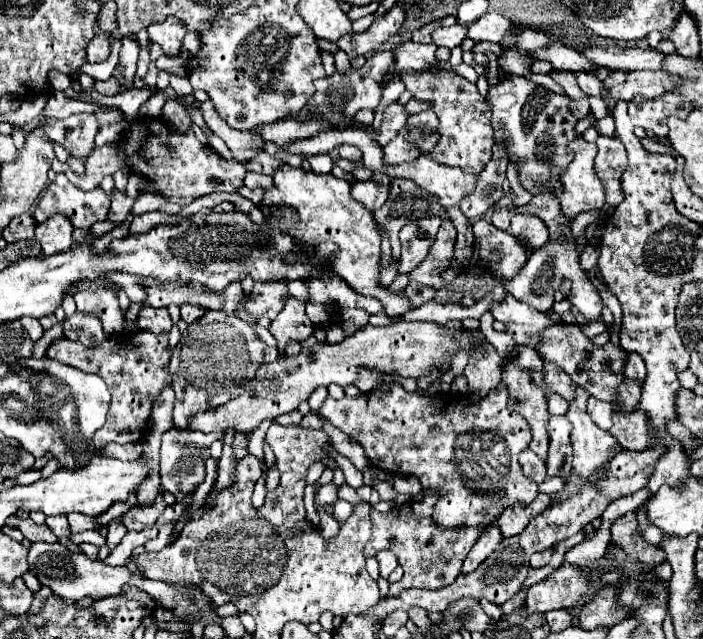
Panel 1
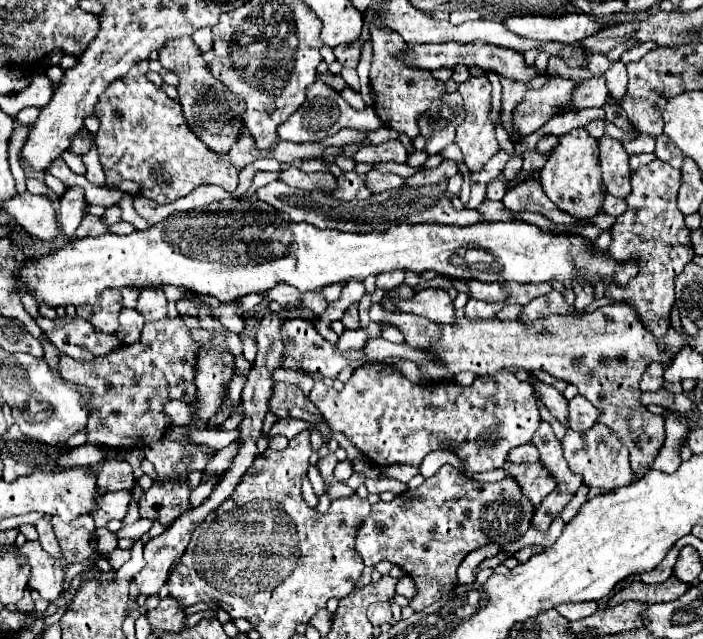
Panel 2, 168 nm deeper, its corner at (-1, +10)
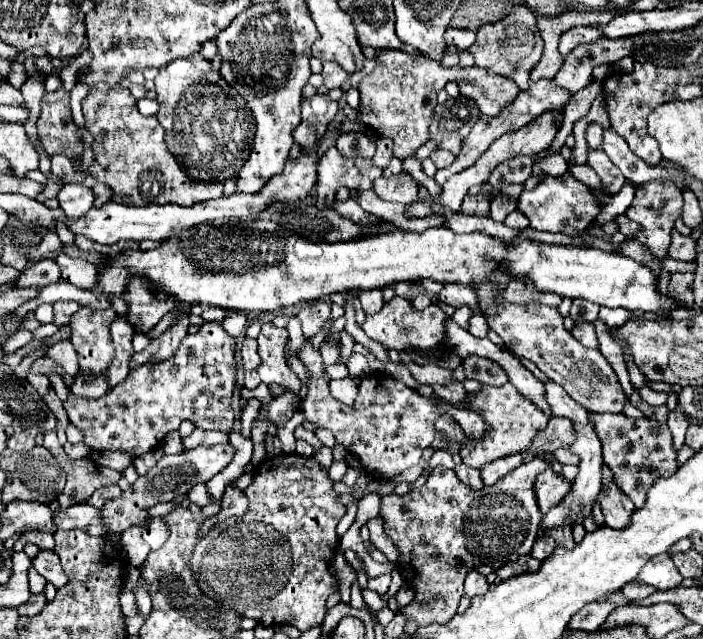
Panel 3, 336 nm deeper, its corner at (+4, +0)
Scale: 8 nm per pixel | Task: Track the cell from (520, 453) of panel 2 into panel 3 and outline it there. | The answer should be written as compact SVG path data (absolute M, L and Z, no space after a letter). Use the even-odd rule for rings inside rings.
M513 454L513 456L505 456L505 458L499 458L499 460L483 466L483 468L481 468L481 476L483 476L485 486L495 484L499 478L503 478L503 476L509 474L511 470L519 468L523 462L525 462L525 458L523 458L521 454Z

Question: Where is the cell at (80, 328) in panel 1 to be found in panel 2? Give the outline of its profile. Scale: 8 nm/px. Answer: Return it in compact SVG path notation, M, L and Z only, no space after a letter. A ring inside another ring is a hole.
M64 316L64 318L36 318L36 324L42 328L44 334L56 344L56 348L68 356L74 356L74 360L90 362L98 356L104 356L106 352L118 350L118 338L112 334L98 332L90 322L82 320L80 316Z

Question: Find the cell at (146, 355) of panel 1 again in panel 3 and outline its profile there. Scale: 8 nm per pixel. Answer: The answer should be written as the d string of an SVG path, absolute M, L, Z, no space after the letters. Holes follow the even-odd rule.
M207 322L199 328L197 334L187 334L175 354L163 362L155 364L139 364L135 366L125 382L111 388L101 398L81 398L69 392L69 398L63 402L69 420L73 426L77 426L83 436L85 444L95 452L129 452L133 456L141 456L145 452L151 452L161 446L163 438L179 430L179 424L183 420L191 420L195 428L201 430L219 430L229 432L233 428L233 410L231 410L231 394L235 386L235 340L229 336L221 322Z

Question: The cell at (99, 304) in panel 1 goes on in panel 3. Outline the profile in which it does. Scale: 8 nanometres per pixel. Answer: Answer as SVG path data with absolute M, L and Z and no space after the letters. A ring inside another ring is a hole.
M83 306L71 316L71 344L77 350L81 370L91 370L99 374L111 364L113 358L113 340L111 340L111 322L117 318L113 308L91 310Z

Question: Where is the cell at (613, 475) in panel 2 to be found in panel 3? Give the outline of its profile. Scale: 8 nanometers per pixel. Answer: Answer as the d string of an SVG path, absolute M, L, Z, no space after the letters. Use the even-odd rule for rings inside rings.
M611 480L611 484L599 492L597 502L601 506L607 526L625 528L629 524L629 516L635 510L635 506L631 498L627 498L627 494L623 494L619 486L615 486L615 480Z

